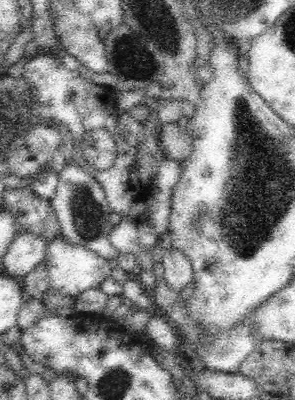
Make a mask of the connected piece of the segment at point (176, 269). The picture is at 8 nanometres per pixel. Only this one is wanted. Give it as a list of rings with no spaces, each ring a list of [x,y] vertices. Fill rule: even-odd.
[[[172,246],[169,249],[164,249],[162,253],[163,278],[174,290],[180,291],[193,280],[190,259],[182,251]]]

